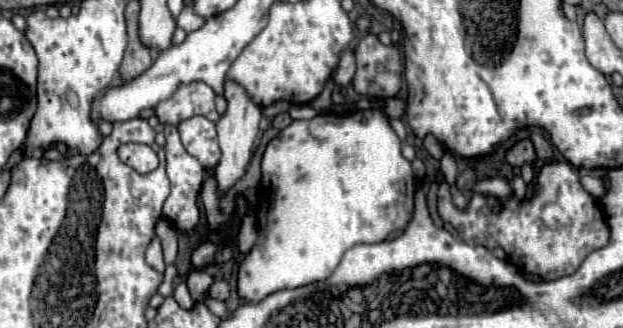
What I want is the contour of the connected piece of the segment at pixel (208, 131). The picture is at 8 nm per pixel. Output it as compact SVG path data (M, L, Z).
M193 116L179 124L179 134L185 150L195 156L205 168L217 166L221 150L217 142L215 122L207 120L205 116Z

